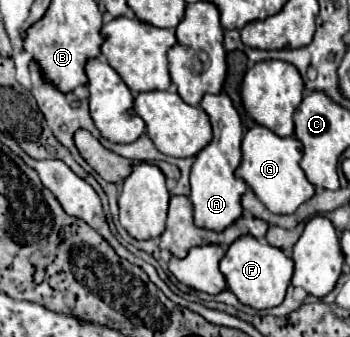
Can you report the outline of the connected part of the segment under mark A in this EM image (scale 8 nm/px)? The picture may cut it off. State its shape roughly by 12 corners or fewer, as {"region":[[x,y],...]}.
{"region":[[226,93],[204,97],[214,137],[194,159],[196,225],[224,231],[248,189],[234,171],[242,123]]}

